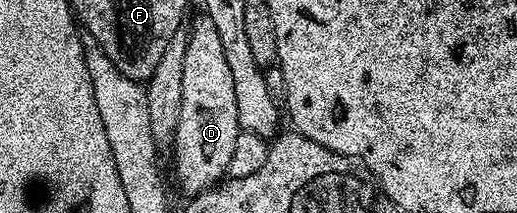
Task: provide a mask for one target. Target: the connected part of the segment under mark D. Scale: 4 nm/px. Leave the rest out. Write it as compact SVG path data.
M199 16L188 33L188 52L184 56L184 96L172 147L178 186L186 196L193 196L203 194L227 177L226 169L238 146L240 127L236 116L236 88L232 88L232 72L215 25L210 18Z

